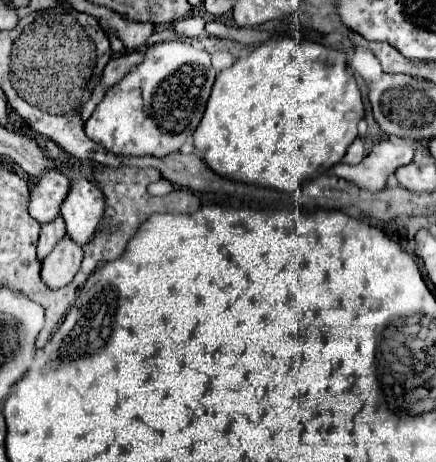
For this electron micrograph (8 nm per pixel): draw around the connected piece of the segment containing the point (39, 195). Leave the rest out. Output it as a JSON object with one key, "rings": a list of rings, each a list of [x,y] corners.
{"rings":[[[47,170],[39,176],[39,180],[31,188],[29,214],[45,224],[51,222],[59,214],[59,206],[69,192],[69,178],[59,170]]]}

